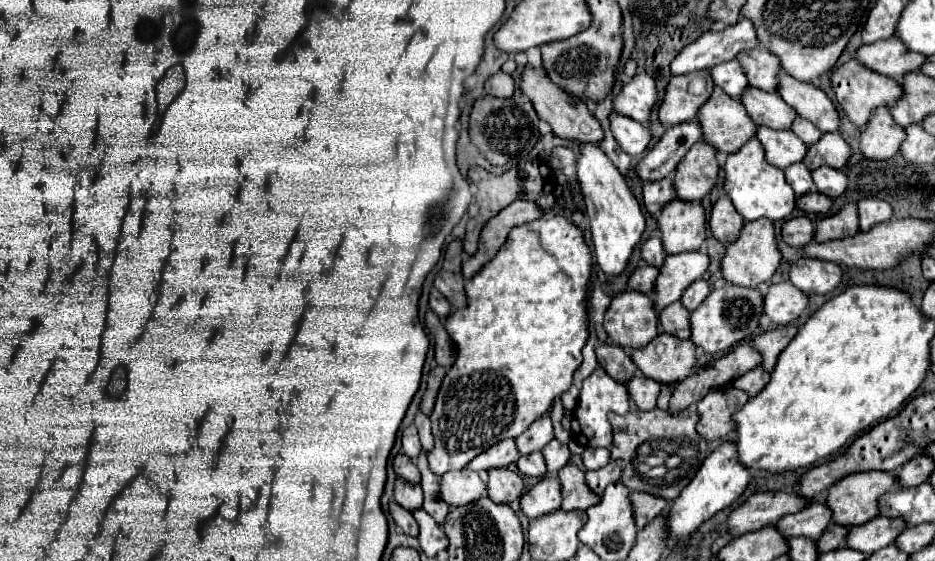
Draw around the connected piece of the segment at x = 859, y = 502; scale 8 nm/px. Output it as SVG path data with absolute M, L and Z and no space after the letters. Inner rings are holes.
M857 472L835 482L827 492L833 522L857 526L879 516L879 496L895 486L893 472ZM859 520L859 522L857 522Z

